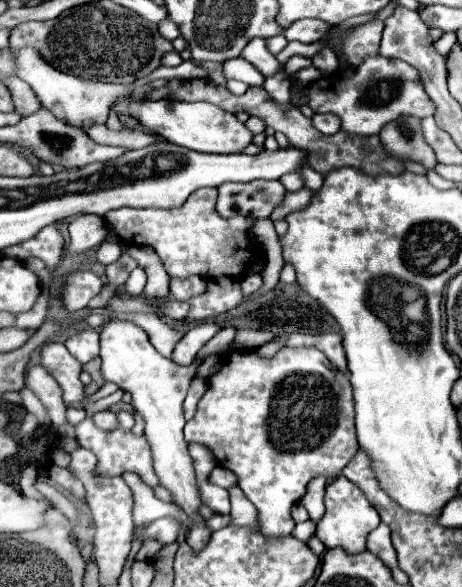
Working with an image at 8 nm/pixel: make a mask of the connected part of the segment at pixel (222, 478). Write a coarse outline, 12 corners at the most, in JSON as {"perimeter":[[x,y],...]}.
{"perimeter":[[221,468],[211,472],[213,484],[231,488],[237,484],[233,472]]}

